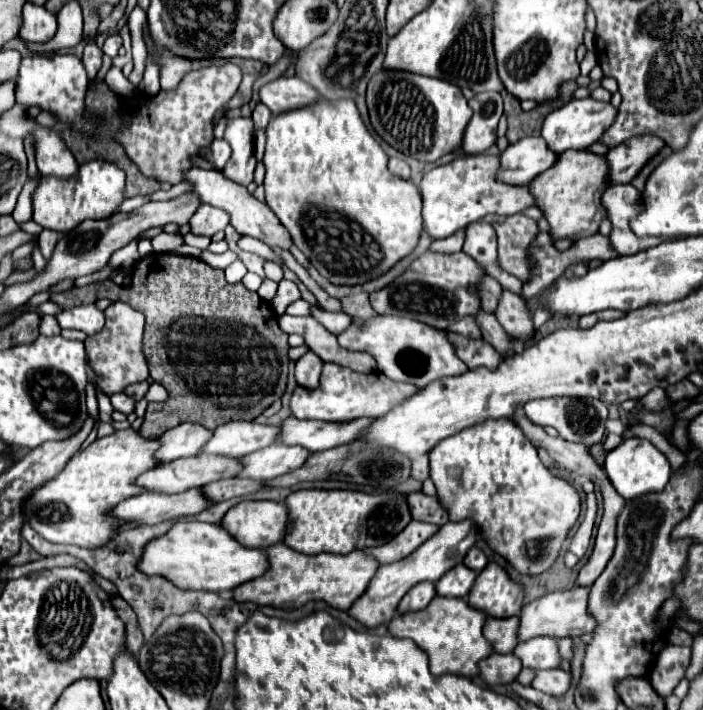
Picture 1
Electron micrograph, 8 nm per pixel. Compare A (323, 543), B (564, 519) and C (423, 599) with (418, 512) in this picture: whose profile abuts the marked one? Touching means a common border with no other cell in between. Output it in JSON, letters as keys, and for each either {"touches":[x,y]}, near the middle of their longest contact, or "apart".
{"A":{"touches":[409,506]},"B":{"touches":[443,506]},"C":"apart"}

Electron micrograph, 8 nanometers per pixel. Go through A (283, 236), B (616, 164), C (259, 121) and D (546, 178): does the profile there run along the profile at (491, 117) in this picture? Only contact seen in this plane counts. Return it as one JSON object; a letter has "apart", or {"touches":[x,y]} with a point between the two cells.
{"A":"apart","B":"apart","C":"apart","D":"apart"}

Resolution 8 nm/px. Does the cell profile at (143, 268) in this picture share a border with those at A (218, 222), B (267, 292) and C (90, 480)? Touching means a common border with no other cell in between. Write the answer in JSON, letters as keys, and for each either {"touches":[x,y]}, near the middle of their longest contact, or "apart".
{"A":"apart","B":{"touches":[261,298]},"C":{"touches":[147,437]}}

